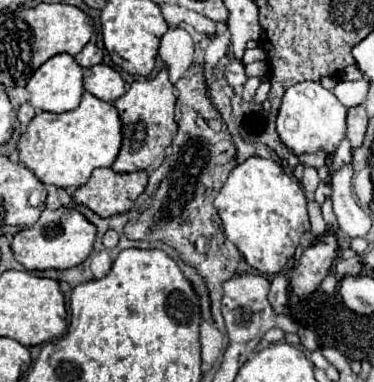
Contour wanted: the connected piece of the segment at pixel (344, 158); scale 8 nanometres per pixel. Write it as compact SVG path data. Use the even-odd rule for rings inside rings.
M343 138L341 144L337 146L337 152L335 152L335 158L331 160L331 172L337 170L339 166L343 164L349 164L351 162L351 146L349 146L349 140Z

